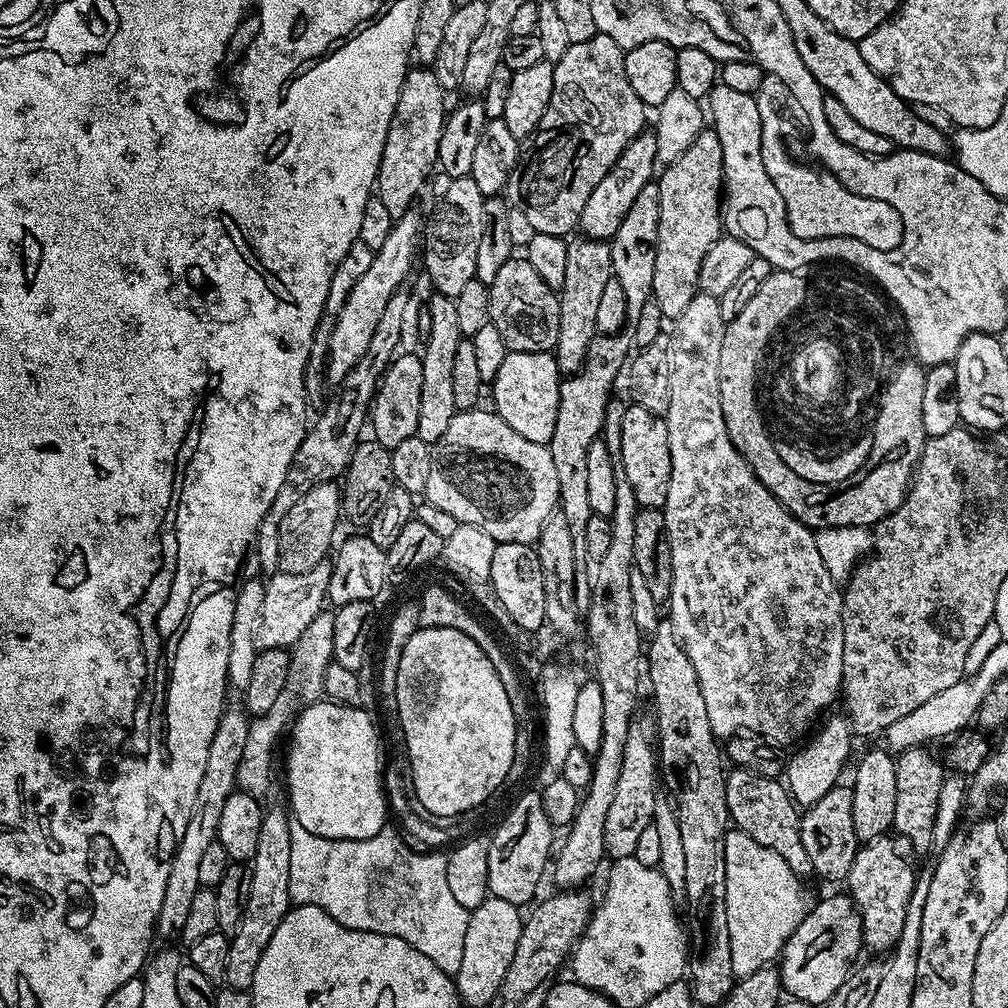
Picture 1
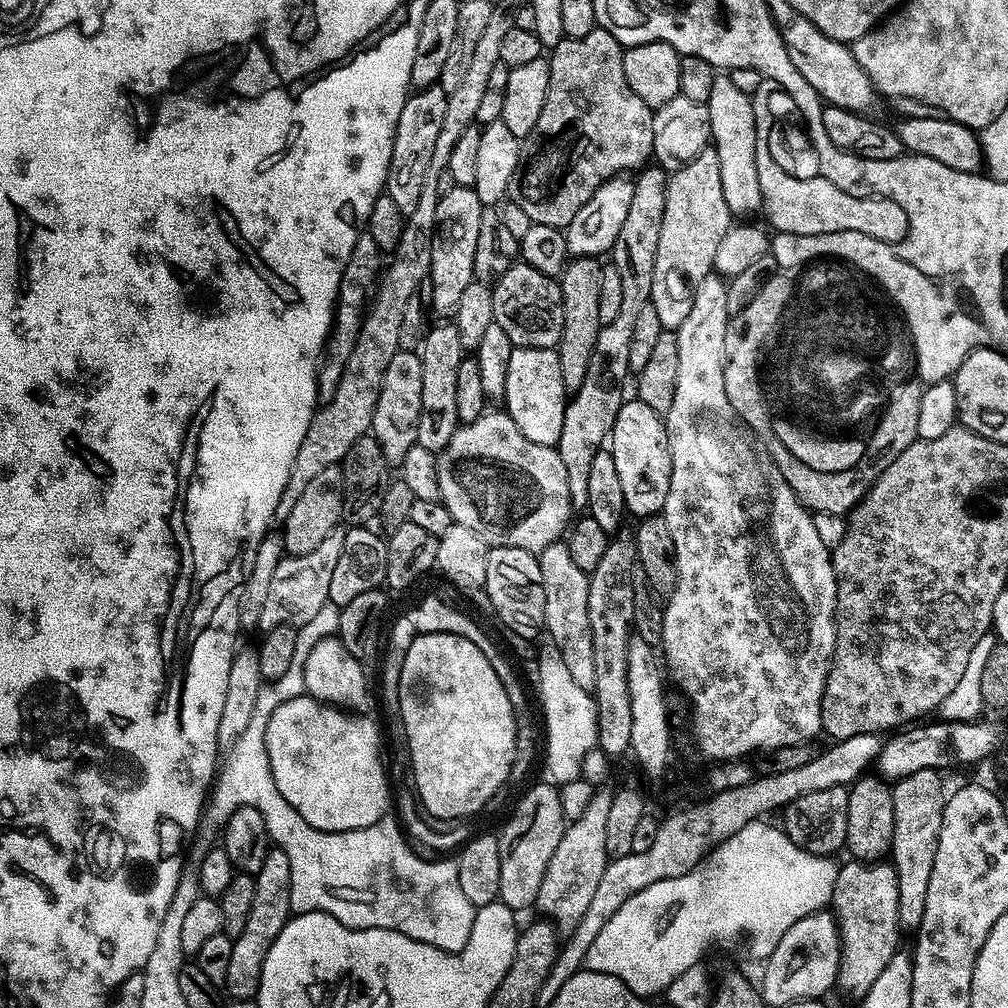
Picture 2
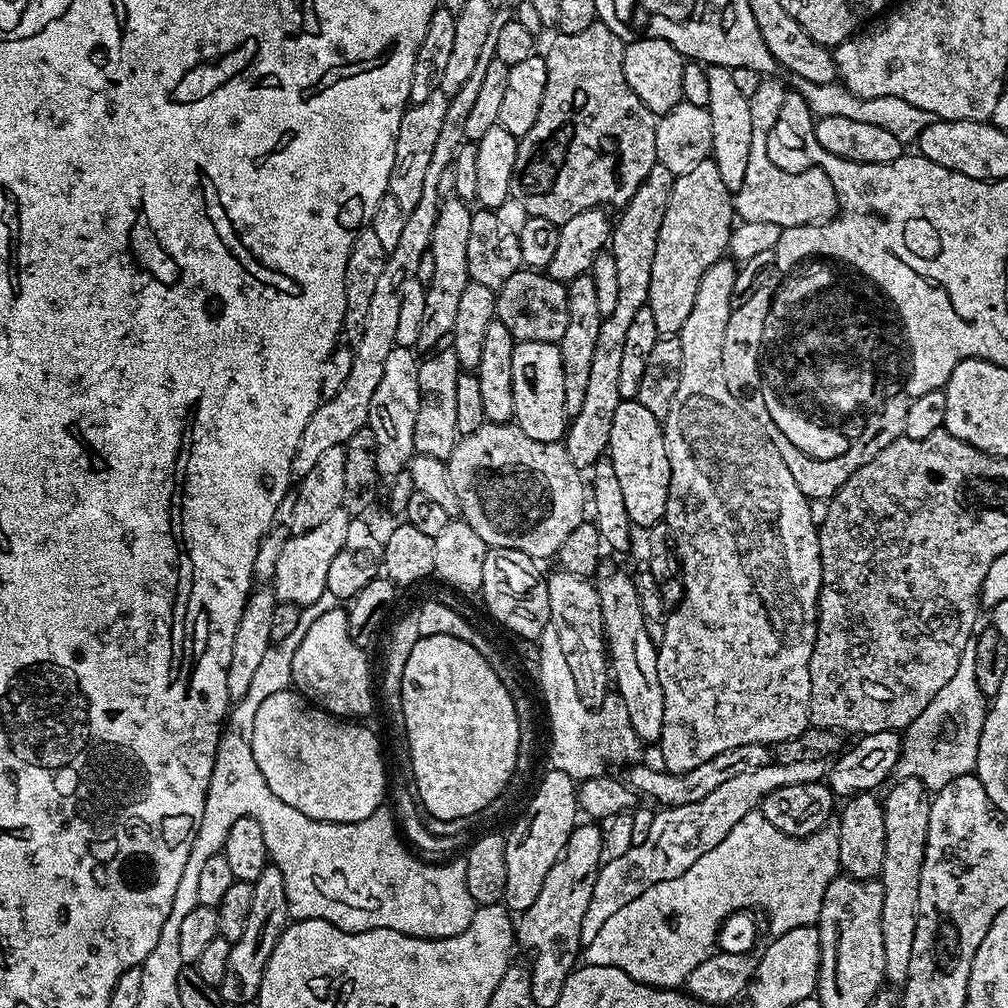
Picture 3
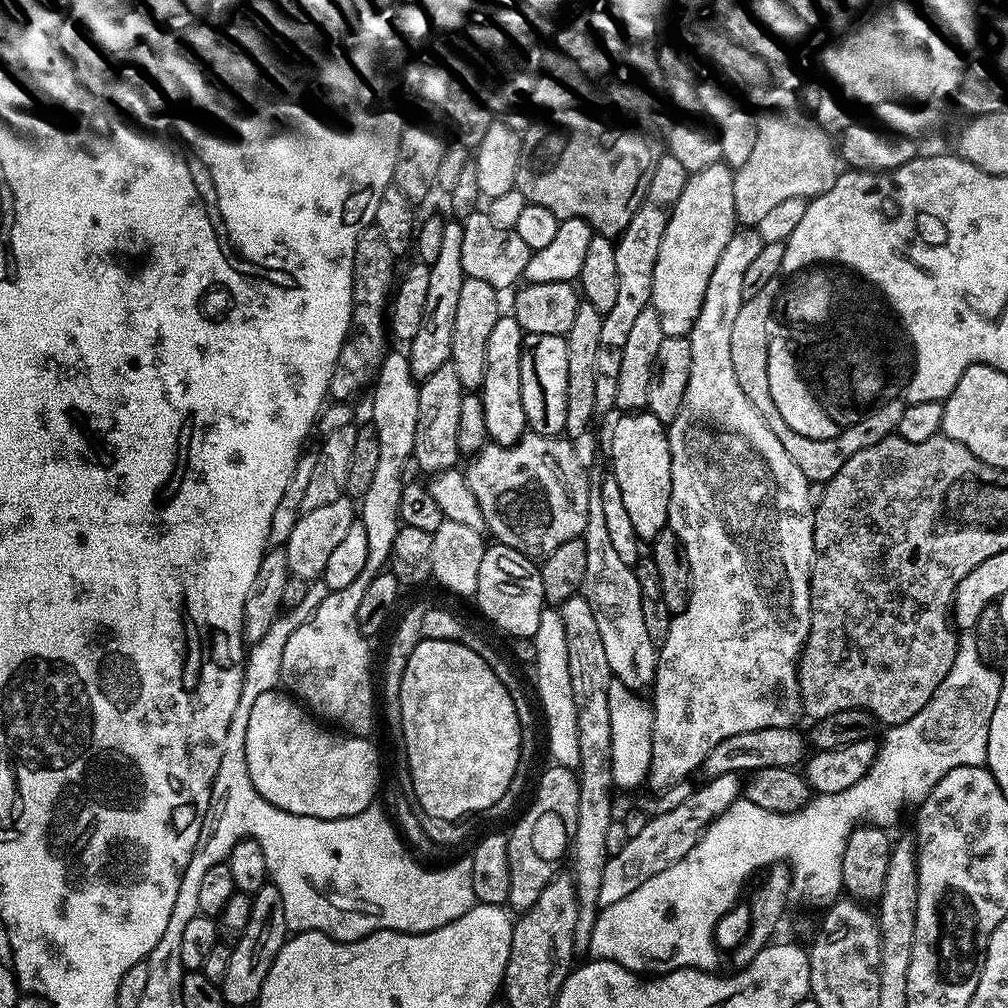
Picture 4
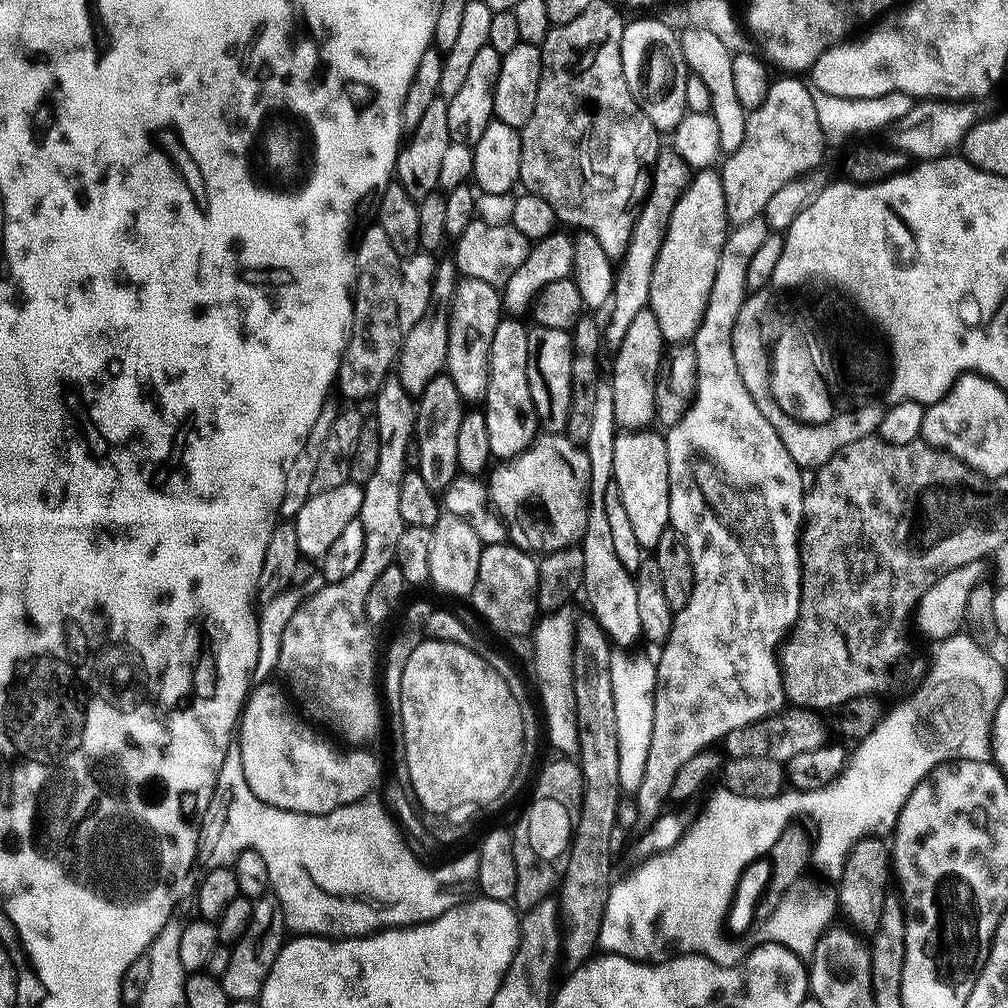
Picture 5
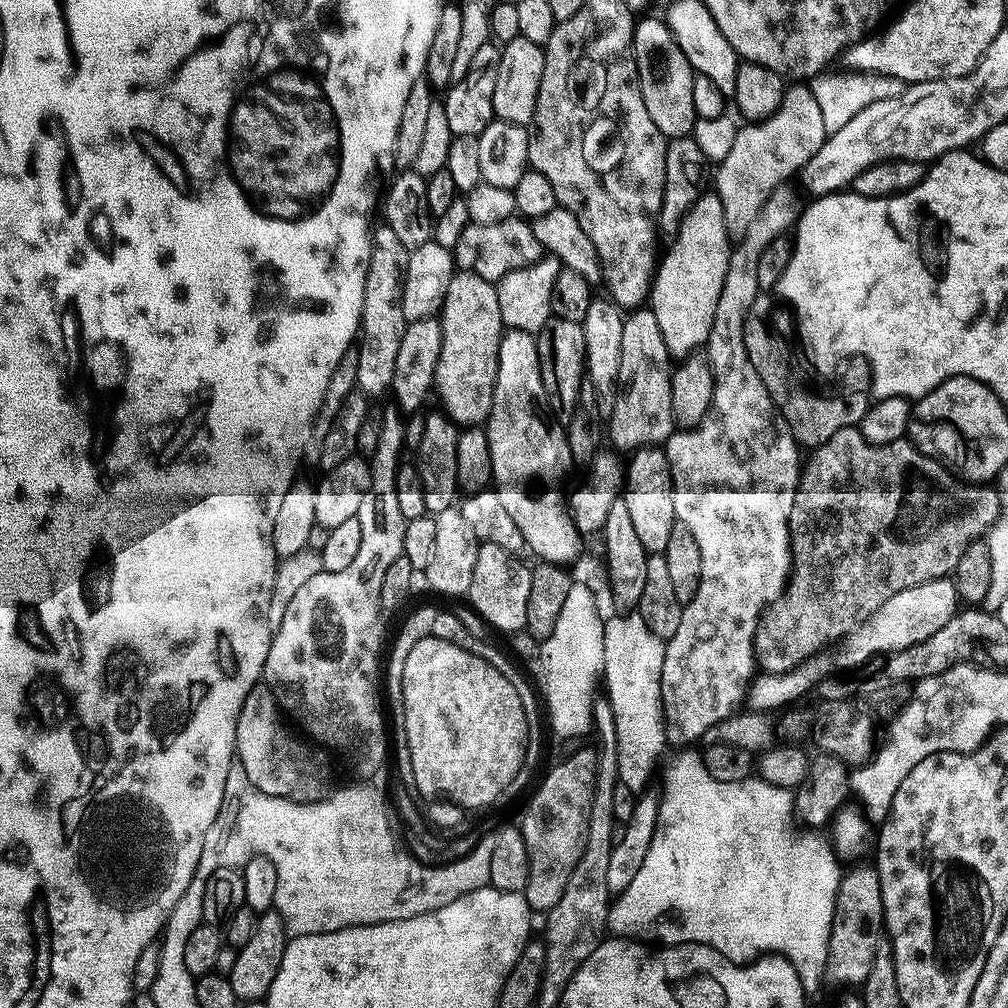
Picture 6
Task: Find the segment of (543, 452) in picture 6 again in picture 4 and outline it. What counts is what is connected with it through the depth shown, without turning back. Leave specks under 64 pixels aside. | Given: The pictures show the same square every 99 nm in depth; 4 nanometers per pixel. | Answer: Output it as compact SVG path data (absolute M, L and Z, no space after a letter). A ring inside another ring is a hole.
M501 314L490 330L490 342L486 342L486 374L482 391L482 406L486 410L486 430L493 444L517 444L526 435L528 419L522 410L522 370L520 355L526 333L520 329L511 314Z

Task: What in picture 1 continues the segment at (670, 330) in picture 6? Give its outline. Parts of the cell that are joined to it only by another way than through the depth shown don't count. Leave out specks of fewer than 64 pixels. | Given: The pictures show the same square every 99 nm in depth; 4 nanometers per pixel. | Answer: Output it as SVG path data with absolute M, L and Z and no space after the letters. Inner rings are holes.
M716 131L700 132L694 138L694 146L663 171L658 176L660 209L652 299L658 304L663 319L674 322L695 298L700 286L702 258L706 258L706 250L722 235L724 163L722 142L718 142Z

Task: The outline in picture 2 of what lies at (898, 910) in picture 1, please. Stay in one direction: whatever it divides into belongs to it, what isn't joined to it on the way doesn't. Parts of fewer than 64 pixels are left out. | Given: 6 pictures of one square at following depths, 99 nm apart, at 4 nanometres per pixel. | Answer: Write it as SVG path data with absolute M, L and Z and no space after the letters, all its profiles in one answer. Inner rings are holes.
M847 863L839 865L830 901L830 911L840 931L840 968L835 987L848 996L863 998L898 950L896 942L902 935L897 912L898 884L891 863Z

